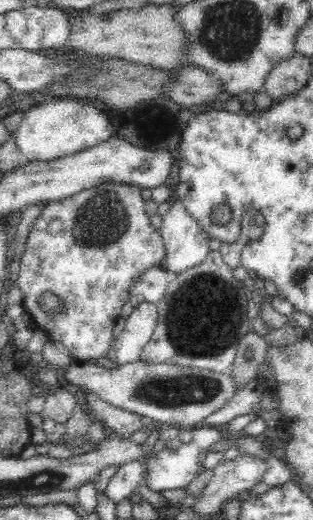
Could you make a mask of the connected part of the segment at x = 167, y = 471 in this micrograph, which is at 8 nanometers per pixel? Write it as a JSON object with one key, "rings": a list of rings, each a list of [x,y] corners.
{"rings":[[[202,425],[193,430],[193,439],[190,444],[182,444],[176,450],[168,448],[157,449],[146,468],[148,475],[146,478],[147,486],[153,492],[160,490],[180,490],[184,489],[200,473],[200,460],[202,455],[211,449],[223,448],[228,444],[228,438],[222,437],[222,434],[208,425]]]}

